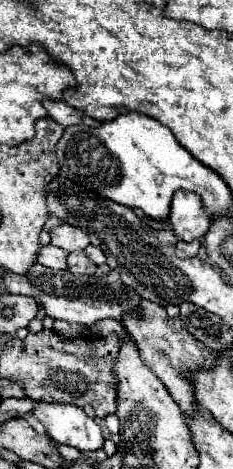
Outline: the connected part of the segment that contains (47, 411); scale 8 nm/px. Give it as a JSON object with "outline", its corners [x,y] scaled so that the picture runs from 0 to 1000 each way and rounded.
{"outline":[[[142,857],[133,883],[202,913],[202,925],[262,947],[313,951],[348,964],[408,964],[442,951],[442,925],[425,904],[382,891],[339,866],[313,861],[210,861]]]}

